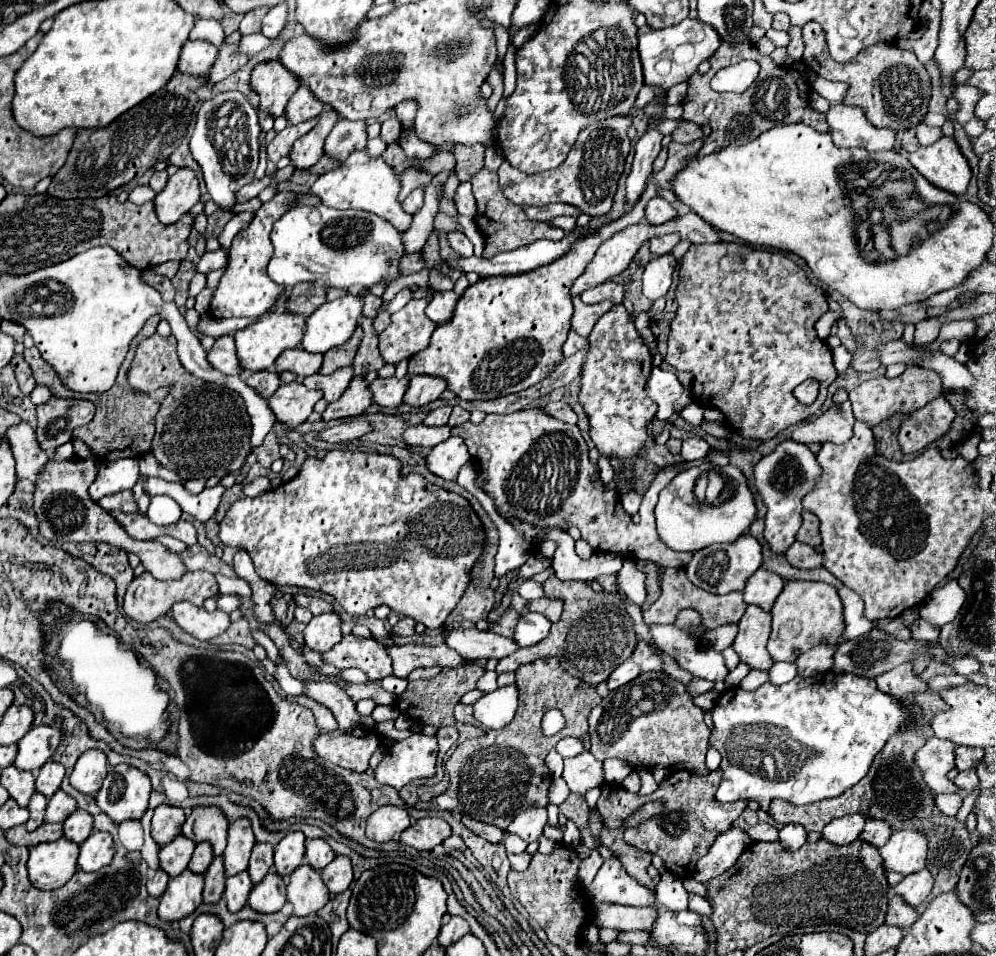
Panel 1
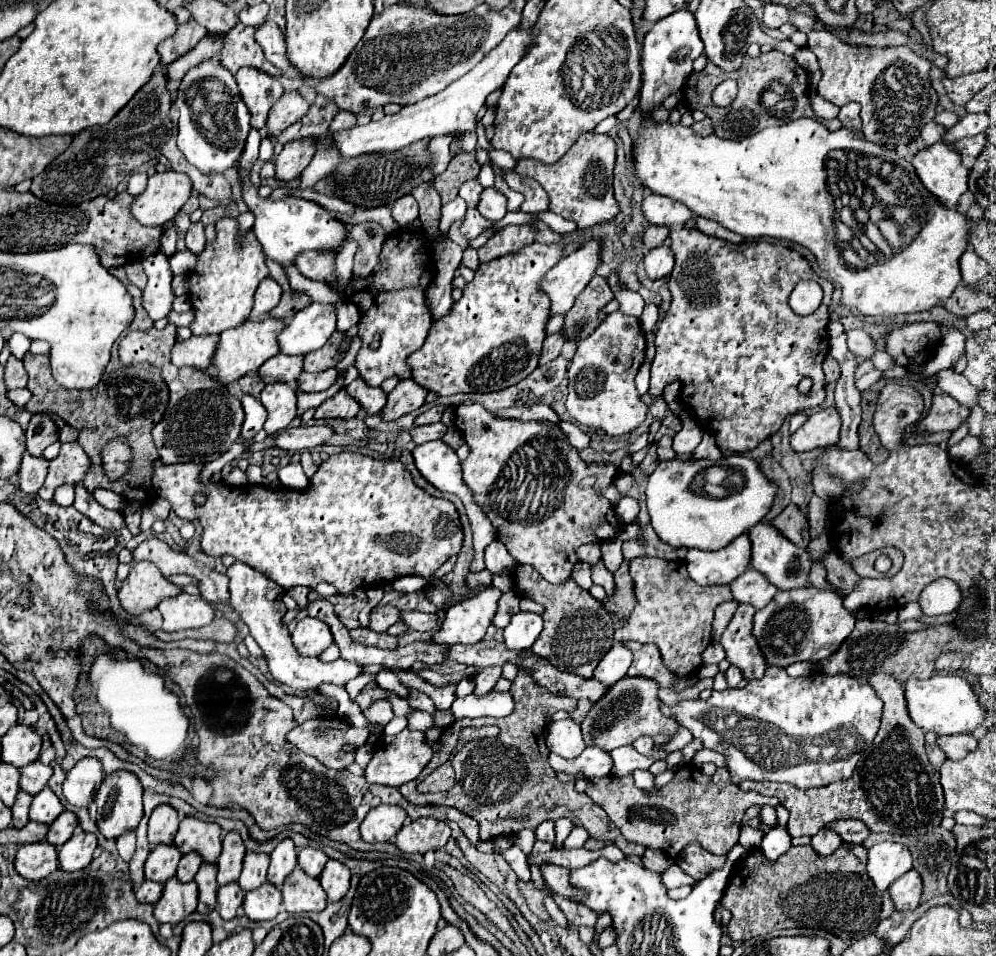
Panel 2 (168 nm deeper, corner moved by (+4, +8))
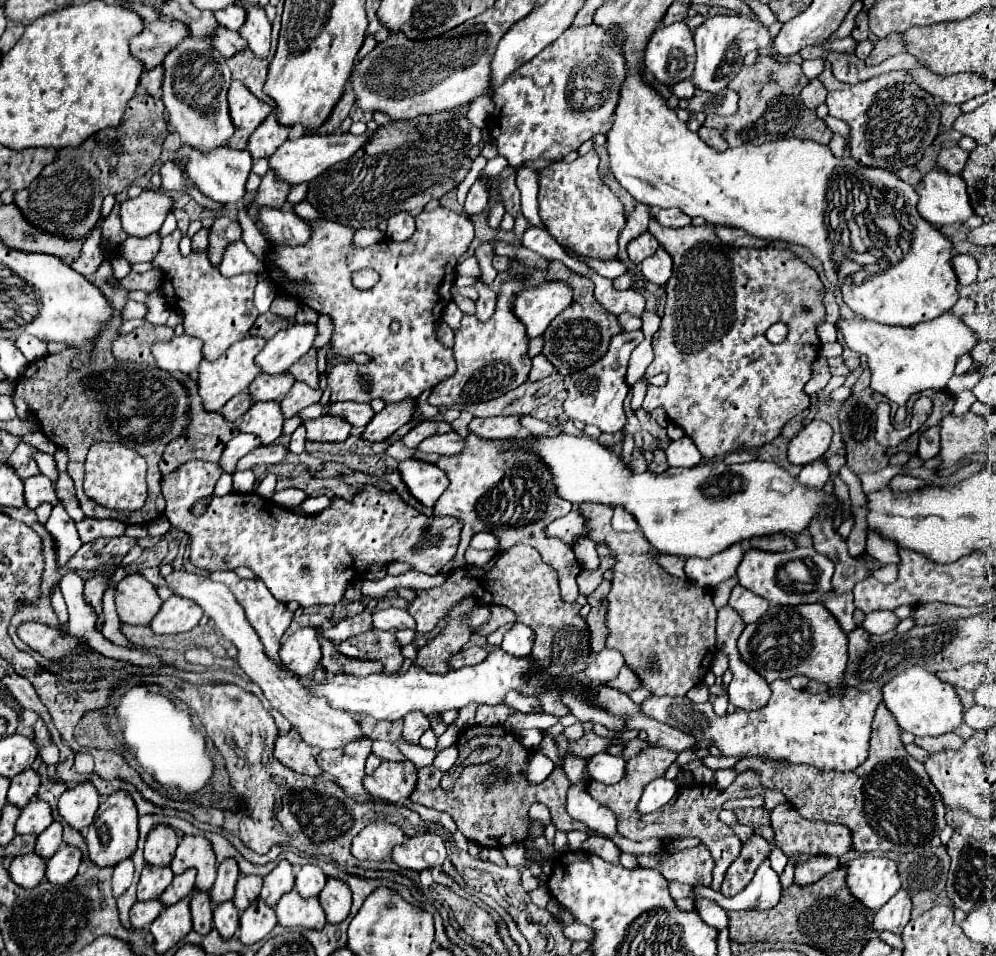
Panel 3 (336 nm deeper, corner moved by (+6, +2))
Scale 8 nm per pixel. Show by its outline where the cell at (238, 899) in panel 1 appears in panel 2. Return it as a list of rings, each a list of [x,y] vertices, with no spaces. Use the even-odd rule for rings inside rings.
[[[237,881],[219,887],[219,891],[217,891],[217,909],[219,909],[223,919],[233,919],[235,917],[239,905],[243,903],[243,895],[245,893],[241,891]]]

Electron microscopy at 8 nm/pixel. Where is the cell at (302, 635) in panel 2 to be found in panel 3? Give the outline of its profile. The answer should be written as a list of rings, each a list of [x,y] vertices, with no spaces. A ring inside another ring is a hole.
[[[303,627],[303,629],[295,631],[281,645],[279,659],[287,671],[291,671],[299,677],[309,675],[321,661],[317,631],[313,627]]]

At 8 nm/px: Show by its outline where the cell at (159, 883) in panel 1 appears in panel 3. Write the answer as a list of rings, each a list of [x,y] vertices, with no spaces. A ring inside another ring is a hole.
[[[155,899],[155,901],[137,901],[131,907],[131,927],[141,929],[145,925],[151,925],[159,917],[161,909],[163,909],[163,905],[161,905],[159,899]]]

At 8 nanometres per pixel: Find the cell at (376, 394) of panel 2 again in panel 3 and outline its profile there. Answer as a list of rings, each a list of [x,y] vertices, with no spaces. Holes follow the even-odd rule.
[[[347,401],[347,403],[333,403],[331,409],[329,409],[329,415],[343,417],[353,427],[365,427],[375,413],[373,413],[373,409],[371,409],[369,403]]]

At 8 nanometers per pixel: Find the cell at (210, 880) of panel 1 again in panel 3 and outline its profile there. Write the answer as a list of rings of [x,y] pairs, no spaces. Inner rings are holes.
[[[191,893],[191,919],[193,919],[193,931],[199,935],[207,935],[213,929],[213,907],[209,893]]]

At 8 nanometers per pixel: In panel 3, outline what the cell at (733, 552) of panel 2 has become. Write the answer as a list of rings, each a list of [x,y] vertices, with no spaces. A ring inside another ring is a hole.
[[[733,545],[731,549],[725,549],[723,553],[717,553],[715,557],[709,557],[709,559],[687,559],[687,565],[685,565],[687,577],[695,585],[711,589],[717,583],[729,577],[735,577],[735,569],[743,559],[743,553],[745,551],[741,545]]]

